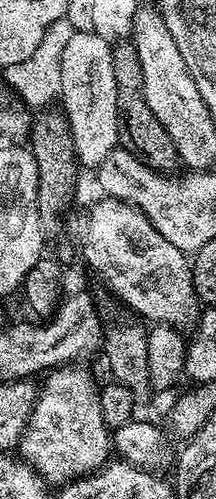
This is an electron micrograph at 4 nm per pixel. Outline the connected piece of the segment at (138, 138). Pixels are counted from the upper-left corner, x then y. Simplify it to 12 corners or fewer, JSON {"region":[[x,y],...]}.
{"region":[[130,42],[113,49],[119,145],[173,171],[174,142],[146,103]]}

